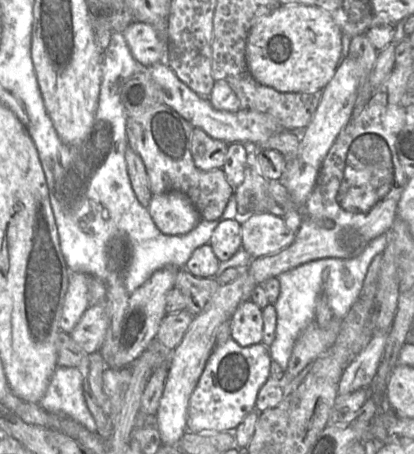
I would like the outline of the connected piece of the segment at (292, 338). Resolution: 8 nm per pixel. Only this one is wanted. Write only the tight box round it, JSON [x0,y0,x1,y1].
[268,233,388,371]

